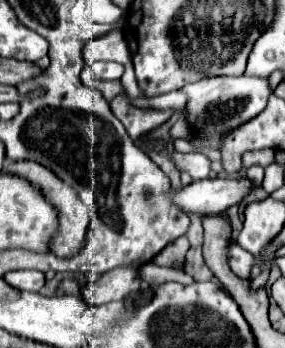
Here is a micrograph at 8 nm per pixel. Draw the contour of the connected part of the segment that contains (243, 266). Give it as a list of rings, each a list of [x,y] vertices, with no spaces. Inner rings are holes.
[[[235,240],[229,242],[229,266],[239,278],[249,278],[251,266],[253,266],[253,254],[243,250]]]

